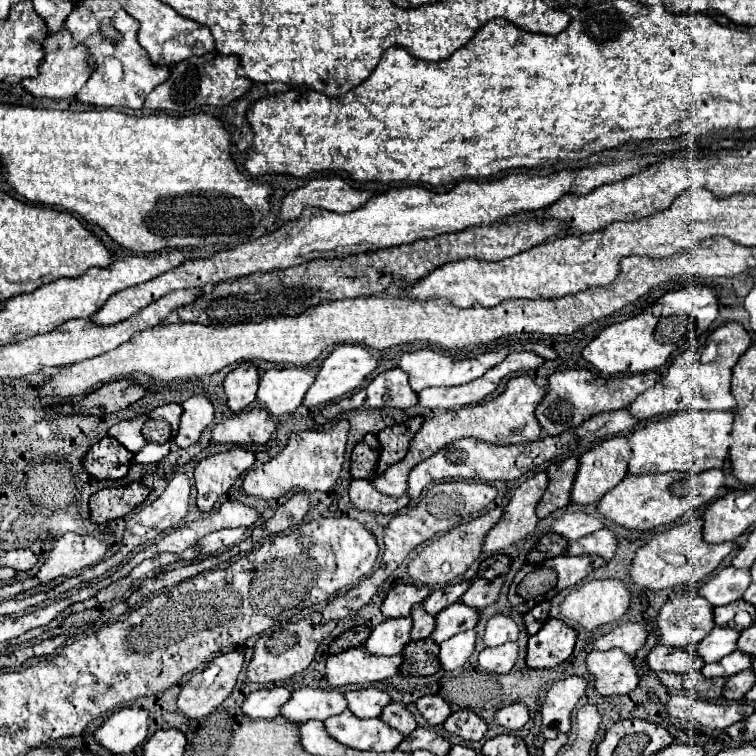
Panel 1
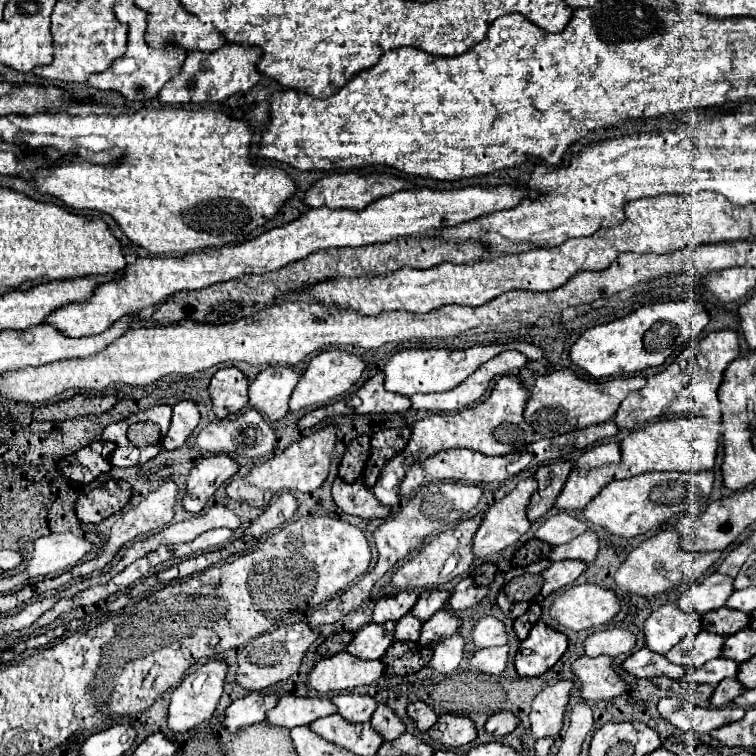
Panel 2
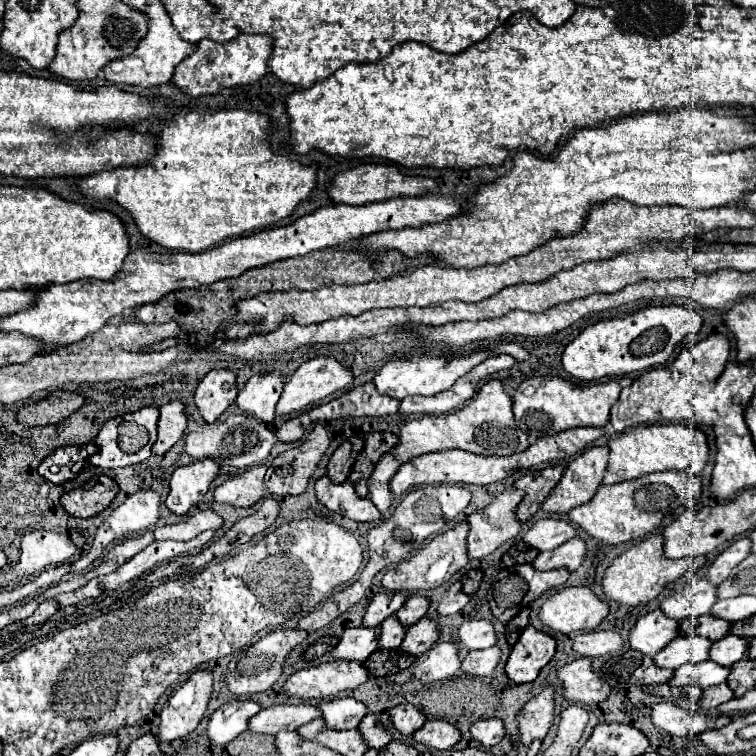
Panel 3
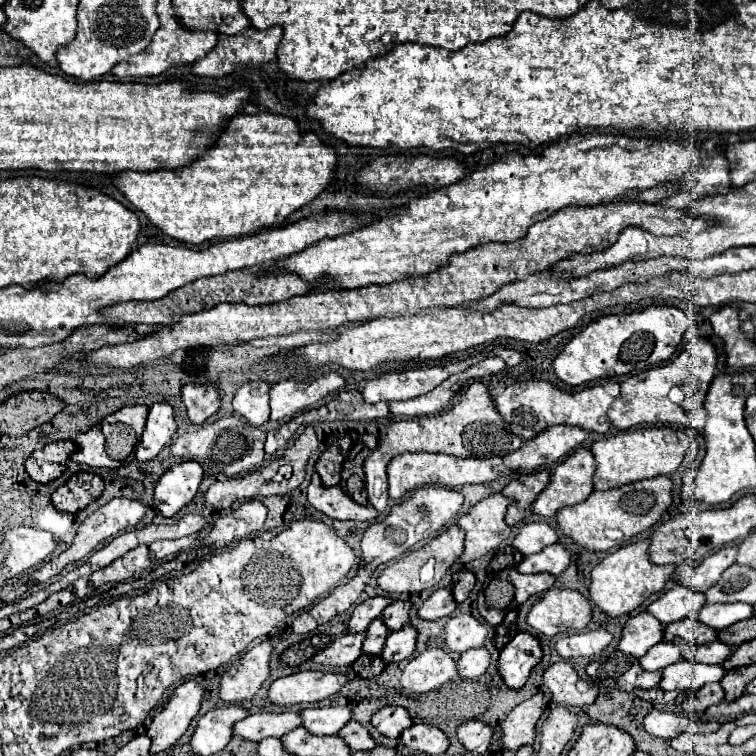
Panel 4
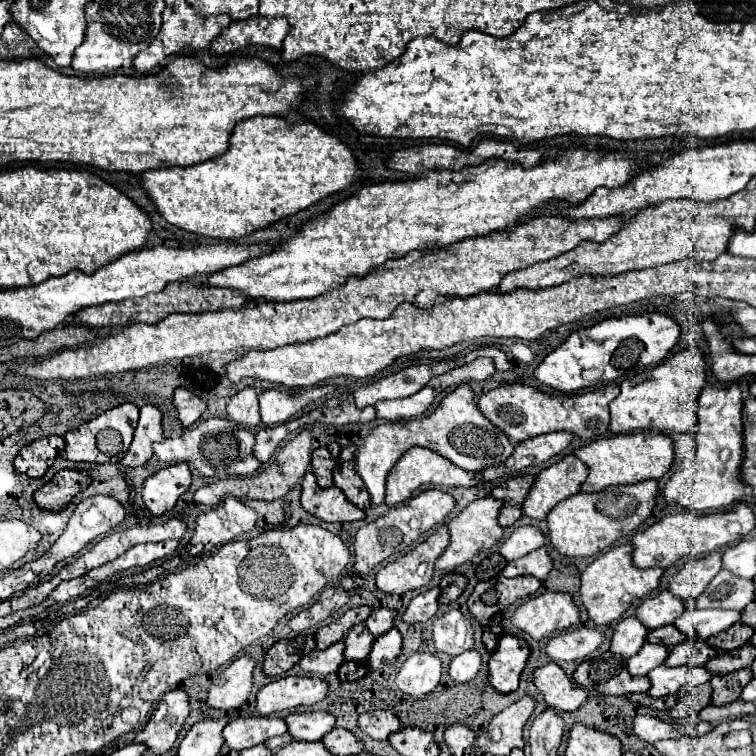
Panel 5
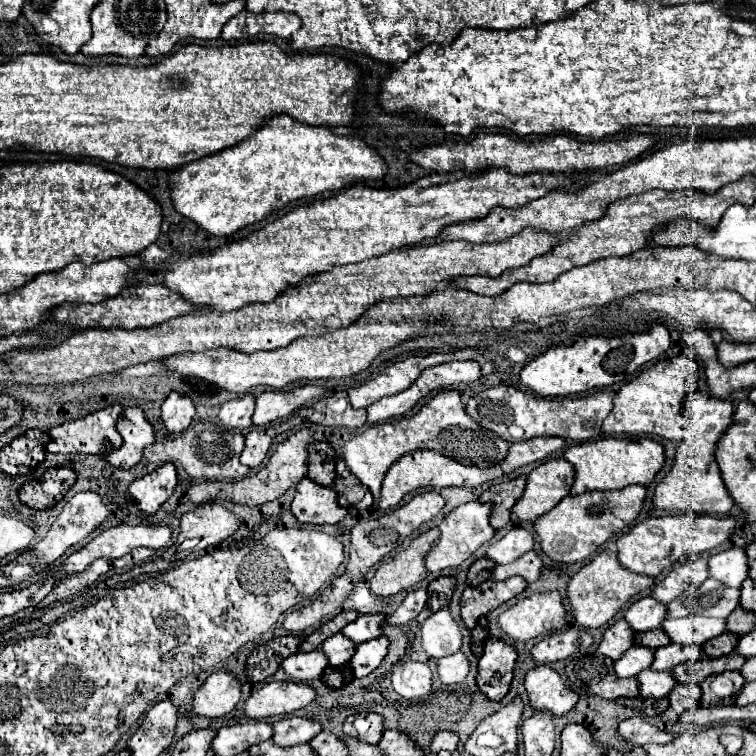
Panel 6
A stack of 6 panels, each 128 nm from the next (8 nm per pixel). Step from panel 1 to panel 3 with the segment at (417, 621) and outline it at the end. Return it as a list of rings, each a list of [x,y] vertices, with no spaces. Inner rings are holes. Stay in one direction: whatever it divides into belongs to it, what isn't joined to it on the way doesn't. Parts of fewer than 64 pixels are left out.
[[[390,616],[380,624],[380,628],[382,628],[382,636],[380,636],[378,648],[386,648],[386,650],[400,648],[400,640],[404,640],[406,626],[400,624],[400,620],[396,620],[396,616]]]

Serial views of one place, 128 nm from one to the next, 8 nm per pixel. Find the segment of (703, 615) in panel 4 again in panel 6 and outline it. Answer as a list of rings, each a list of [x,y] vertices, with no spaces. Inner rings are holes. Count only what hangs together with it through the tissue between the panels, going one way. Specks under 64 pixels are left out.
[[[686,616],[678,620],[668,618],[664,620],[662,628],[668,632],[672,642],[702,646],[706,640],[726,632],[726,620],[710,616]]]

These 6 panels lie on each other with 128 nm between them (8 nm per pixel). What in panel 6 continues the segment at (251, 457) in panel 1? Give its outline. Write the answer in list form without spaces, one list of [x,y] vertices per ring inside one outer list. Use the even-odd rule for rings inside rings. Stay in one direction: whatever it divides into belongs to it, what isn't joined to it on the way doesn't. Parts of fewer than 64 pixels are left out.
[[[164,464],[154,472],[134,480],[130,484],[130,496],[136,500],[142,512],[156,514],[156,510],[172,496],[176,486],[178,486],[176,466]]]

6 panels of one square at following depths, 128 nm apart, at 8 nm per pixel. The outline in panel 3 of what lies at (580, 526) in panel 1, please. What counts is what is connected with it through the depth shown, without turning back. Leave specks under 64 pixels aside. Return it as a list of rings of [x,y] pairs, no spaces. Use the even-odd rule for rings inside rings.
[[[542,518],[524,534],[524,542],[540,552],[554,550],[576,536],[576,526],[566,518]]]

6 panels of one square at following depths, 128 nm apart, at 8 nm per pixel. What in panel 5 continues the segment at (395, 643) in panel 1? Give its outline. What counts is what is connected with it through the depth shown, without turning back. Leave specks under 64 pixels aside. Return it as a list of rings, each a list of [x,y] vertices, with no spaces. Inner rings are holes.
[[[336,642],[326,650],[314,650],[298,662],[298,668],[304,674],[312,676],[326,676],[330,672],[336,672],[344,662],[344,642]]]

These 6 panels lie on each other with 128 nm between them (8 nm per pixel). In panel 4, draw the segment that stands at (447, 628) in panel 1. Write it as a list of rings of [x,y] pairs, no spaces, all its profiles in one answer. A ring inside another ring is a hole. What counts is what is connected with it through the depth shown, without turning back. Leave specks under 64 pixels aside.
[[[406,624],[402,630],[392,632],[386,640],[386,648],[382,652],[384,662],[402,662],[404,658],[410,658],[416,650],[416,628],[412,624]]]

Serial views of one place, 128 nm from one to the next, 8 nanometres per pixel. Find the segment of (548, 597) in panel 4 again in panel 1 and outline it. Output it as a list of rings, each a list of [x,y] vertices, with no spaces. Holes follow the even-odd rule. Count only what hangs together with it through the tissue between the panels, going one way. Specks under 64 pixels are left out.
[[[606,578],[592,580],[572,590],[560,610],[566,618],[582,624],[586,630],[594,630],[602,624],[620,620],[630,608],[632,594],[622,580]]]

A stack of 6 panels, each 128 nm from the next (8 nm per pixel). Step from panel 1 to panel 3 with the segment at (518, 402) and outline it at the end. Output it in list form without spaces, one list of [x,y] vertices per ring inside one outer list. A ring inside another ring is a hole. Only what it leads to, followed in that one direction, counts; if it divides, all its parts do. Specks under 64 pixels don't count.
[[[490,380],[480,388],[480,392],[464,408],[450,414],[442,414],[442,416],[424,416],[424,418],[406,422],[400,428],[400,444],[380,458],[380,462],[376,464],[368,480],[370,500],[380,512],[386,512],[394,500],[390,492],[390,478],[398,472],[398,468],[406,460],[412,460],[416,456],[438,452],[438,450],[450,450],[450,448],[460,448],[460,450],[482,454],[482,456],[508,456],[508,454],[524,452],[528,446],[530,446],[528,436],[514,422],[512,396],[504,390],[500,380]]]

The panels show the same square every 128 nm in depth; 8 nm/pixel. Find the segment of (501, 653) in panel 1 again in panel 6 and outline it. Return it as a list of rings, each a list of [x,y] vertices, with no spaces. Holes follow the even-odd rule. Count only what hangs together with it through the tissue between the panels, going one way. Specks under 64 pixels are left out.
[[[462,652],[444,656],[438,660],[438,674],[440,674],[442,684],[462,682],[468,676],[468,668],[470,668],[470,664]]]

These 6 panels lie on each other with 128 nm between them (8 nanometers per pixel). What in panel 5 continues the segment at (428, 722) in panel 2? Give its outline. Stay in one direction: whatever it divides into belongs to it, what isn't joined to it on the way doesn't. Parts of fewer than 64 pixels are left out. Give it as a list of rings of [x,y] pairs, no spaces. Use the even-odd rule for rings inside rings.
[[[374,710],[368,714],[362,714],[358,720],[358,726],[376,740],[386,740],[392,732],[400,730],[400,718],[390,710]],[[376,718],[376,720],[372,720]]]

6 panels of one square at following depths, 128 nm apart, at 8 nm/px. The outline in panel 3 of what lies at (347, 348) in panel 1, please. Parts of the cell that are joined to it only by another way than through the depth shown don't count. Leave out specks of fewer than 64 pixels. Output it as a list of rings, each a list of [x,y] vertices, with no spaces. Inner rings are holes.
[[[316,356],[308,362],[304,362],[288,380],[286,380],[286,386],[284,386],[284,392],[278,400],[278,406],[276,406],[276,414],[278,416],[284,416],[284,414],[292,414],[292,412],[300,412],[300,410],[306,410],[308,406],[312,404],[318,404],[320,400],[324,400],[326,396],[346,388],[350,382],[352,382],[352,372],[342,366],[336,358],[332,356]]]

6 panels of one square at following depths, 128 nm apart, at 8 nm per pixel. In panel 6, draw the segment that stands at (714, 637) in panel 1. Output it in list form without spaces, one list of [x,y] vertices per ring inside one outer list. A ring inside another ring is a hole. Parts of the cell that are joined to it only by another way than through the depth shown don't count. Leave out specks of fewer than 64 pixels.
[[[632,646],[620,660],[614,662],[614,670],[620,678],[638,676],[642,670],[650,668],[654,658],[654,650],[646,646]]]

